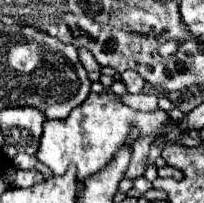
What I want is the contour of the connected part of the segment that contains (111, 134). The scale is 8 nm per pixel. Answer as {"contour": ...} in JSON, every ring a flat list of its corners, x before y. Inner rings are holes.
{"contour":[[104,91,104,93,92,93,86,99,86,103,82,103,82,107,76,107,66,119,46,121,44,135,40,139,40,149,38,149,36,157,46,167,50,167,50,171,54,175,64,175,68,165,74,163,78,169,78,181,82,181,82,179,94,175,94,171,100,171,102,167,106,167,110,163,110,159,116,155,118,147,122,147,126,143,130,125,138,125,142,135,150,135,154,131,160,131,162,127,166,127,166,135,156,137,156,141,154,141,160,147,174,143,182,135,182,131,172,123,172,119,164,111,160,111,160,109,156,109,152,113,136,111,136,109,126,107,118,95]]}

